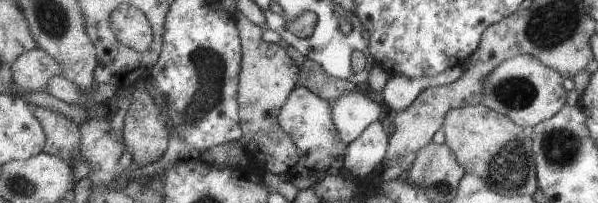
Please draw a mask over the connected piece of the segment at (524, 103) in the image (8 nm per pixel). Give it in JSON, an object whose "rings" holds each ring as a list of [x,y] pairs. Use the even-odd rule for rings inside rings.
{"rings":[[[517,54],[501,62],[485,78],[480,104],[505,115],[522,128],[530,128],[555,115],[566,104],[566,90],[561,86],[563,76],[529,54]]]}

